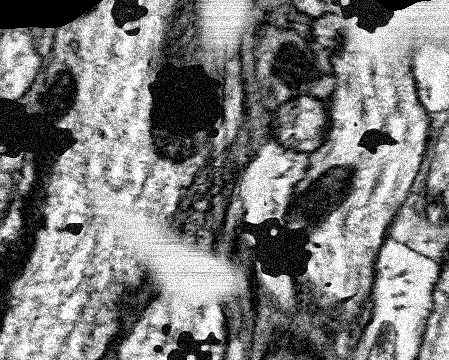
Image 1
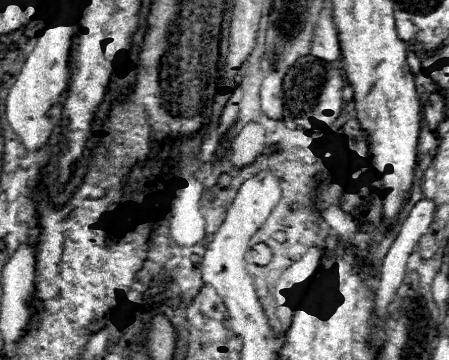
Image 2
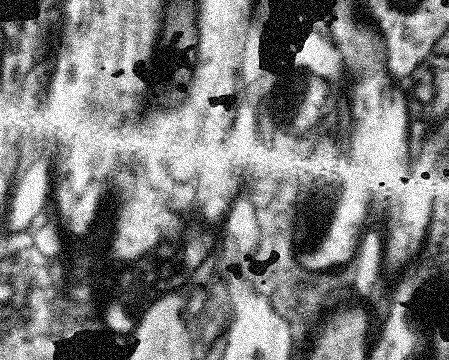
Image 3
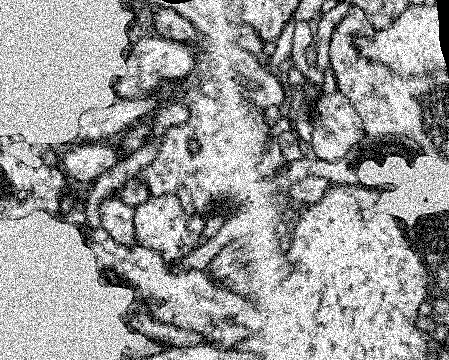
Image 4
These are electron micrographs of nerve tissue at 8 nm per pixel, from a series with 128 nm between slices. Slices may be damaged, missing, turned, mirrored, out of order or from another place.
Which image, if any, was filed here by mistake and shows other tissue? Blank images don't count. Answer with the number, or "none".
4

